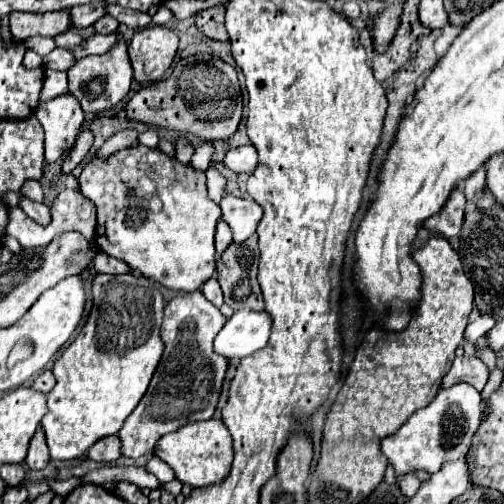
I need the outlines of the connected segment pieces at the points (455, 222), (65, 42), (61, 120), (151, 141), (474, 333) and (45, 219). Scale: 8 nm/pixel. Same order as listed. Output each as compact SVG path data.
M454 188L448 202L444 204L444 208L434 214L432 218L428 218L424 222L424 228L438 232L444 238L452 238L456 234L460 234L460 226L464 220L464 206L466 206L466 196L462 192L462 188Z
M66 30L66 32L62 32L62 34L58 34L58 36L54 36L54 42L56 42L56 46L62 46L62 48L68 48L68 50L72 50L72 46L76 46L76 44L80 44L84 38L76 32L76 30Z
M66 92L40 102L36 118L46 132L46 160L54 162L72 148L84 122L84 110L76 96Z
M148 128L146 132L142 132L142 134L138 136L138 142L144 144L144 146L158 146L158 142L160 142L160 134L158 134L156 128Z
M480 316L480 318L472 320L472 322L466 326L466 330L464 330L464 340L476 344L476 340L478 340L480 336L484 336L494 324L496 324L496 318L488 318L488 316Z
M22 196L22 202L20 202L20 208L32 218L32 220L36 220L38 224L44 224L44 226L48 226L50 222L52 222L52 216L50 216L50 208L46 206L46 204L38 204L38 202L32 202L32 200L28 200L28 198L24 198Z

